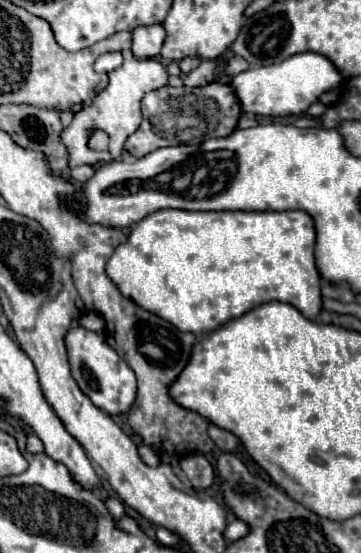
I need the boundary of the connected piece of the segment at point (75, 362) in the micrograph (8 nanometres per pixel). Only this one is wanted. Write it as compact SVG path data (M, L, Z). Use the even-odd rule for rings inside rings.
M82 325L70 327L64 341L68 349L72 377L76 379L78 387L90 397L90 401L98 409L110 415L126 413L134 403L134 393L136 393L136 377L134 377L134 371L126 365L126 361L122 361L116 355L116 351L106 343L106 339L100 333L88 331Z

